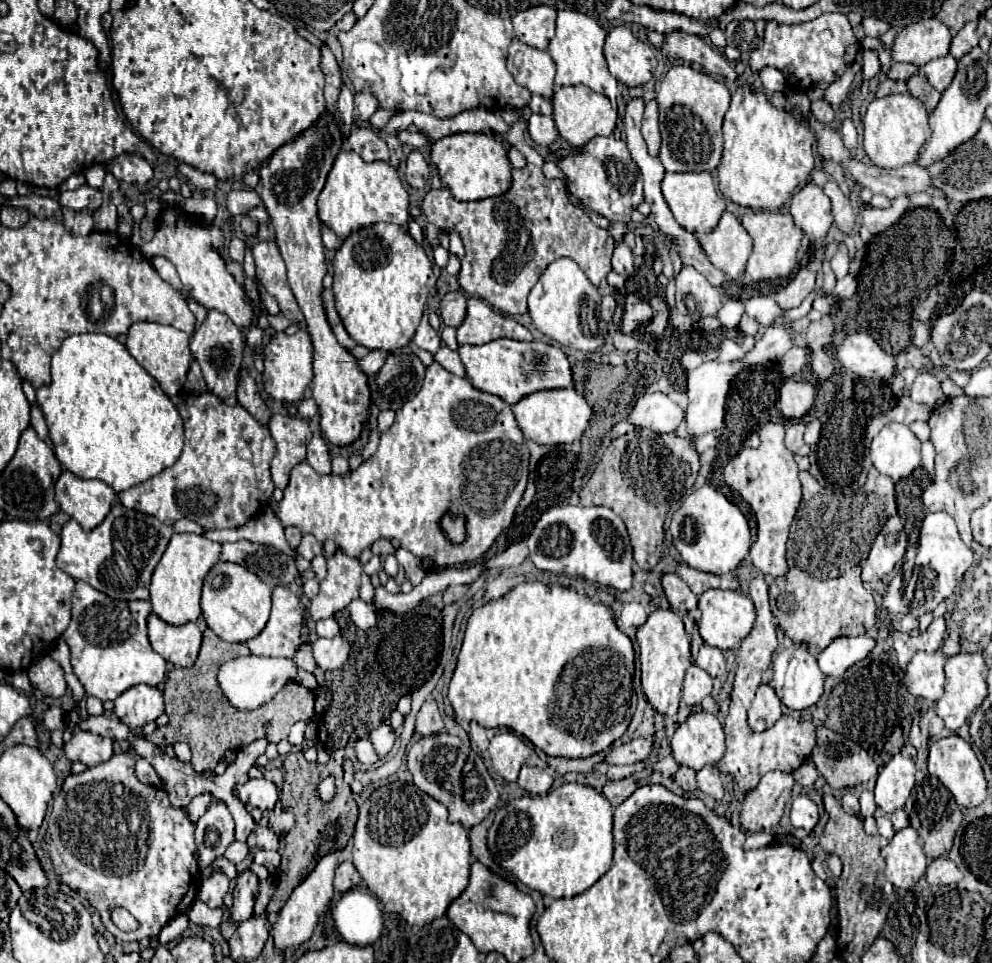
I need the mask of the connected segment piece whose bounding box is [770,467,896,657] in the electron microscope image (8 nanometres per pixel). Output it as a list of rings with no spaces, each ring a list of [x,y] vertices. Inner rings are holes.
[[[874,467],[868,471],[864,487],[846,503],[826,491],[808,471],[800,471],[800,481],[802,503],[790,527],[786,551],[790,571],[770,583],[770,599],[784,635],[794,643],[806,643],[816,657],[834,639],[864,635],[874,627],[876,605],[860,581],[860,561],[880,533],[880,517],[896,513],[896,499],[892,479]]]

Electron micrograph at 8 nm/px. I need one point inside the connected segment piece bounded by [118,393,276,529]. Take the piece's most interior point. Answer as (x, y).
(222, 477)

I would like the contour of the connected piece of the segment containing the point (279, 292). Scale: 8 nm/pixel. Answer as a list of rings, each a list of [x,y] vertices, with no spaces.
[[[260,241],[252,247],[252,253],[254,253],[254,261],[256,261],[258,279],[262,281],[266,291],[270,295],[274,295],[276,301],[280,303],[282,315],[288,319],[294,319],[294,321],[302,319],[296,297],[292,295],[292,289],[288,287],[286,265],[280,257],[276,243],[274,241]]]

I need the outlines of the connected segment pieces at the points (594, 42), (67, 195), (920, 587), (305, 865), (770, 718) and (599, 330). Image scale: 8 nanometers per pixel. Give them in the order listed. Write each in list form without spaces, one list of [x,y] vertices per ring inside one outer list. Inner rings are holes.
[[[566,9],[558,11],[556,19],[556,35],[548,45],[548,53],[556,63],[556,85],[586,85],[596,93],[606,95],[617,109],[617,97],[620,95],[618,81],[610,75],[602,47],[604,47],[606,31],[588,15]]]
[[[82,185],[82,187],[74,189],[74,191],[62,191],[58,201],[60,201],[60,205],[66,205],[66,207],[70,207],[74,211],[88,211],[92,207],[90,197],[100,199],[100,191],[92,189],[88,185]]]
[[[928,513],[920,527],[918,551],[916,551],[916,565],[912,569],[910,579],[898,579],[898,573],[888,583],[884,593],[884,609],[892,615],[908,615],[912,613],[920,619],[924,613],[936,609],[938,603],[954,595],[958,581],[972,565],[972,551],[962,543],[956,523],[948,513]]]
[[[296,751],[296,753],[286,755],[282,769],[284,769],[284,783],[282,783],[280,799],[282,799],[284,807],[290,807],[296,813],[296,825],[280,841],[280,849],[282,849],[280,881],[278,881],[278,889],[272,897],[272,901],[266,907],[266,913],[270,917],[274,917],[284,907],[284,903],[288,901],[288,897],[292,895],[296,885],[300,885],[312,873],[312,869],[316,867],[320,857],[348,847],[350,837],[354,835],[354,823],[358,817],[358,803],[354,799],[354,793],[342,779],[342,767],[336,765],[334,761],[326,763],[326,765],[308,763],[304,759],[304,755],[300,751]],[[328,775],[336,777],[336,795],[330,803],[322,803],[318,799],[316,789],[318,789],[318,783]]]
[[[760,685],[756,691],[756,697],[752,701],[752,707],[748,711],[748,725],[752,731],[760,733],[772,727],[782,717],[782,703],[772,691],[770,685]]]
[[[556,259],[532,287],[528,295],[528,313],[534,321],[534,327],[550,339],[564,347],[594,353],[604,345],[608,335],[608,327],[600,319],[600,301],[602,297],[598,287],[590,283],[586,273],[572,259]]]

